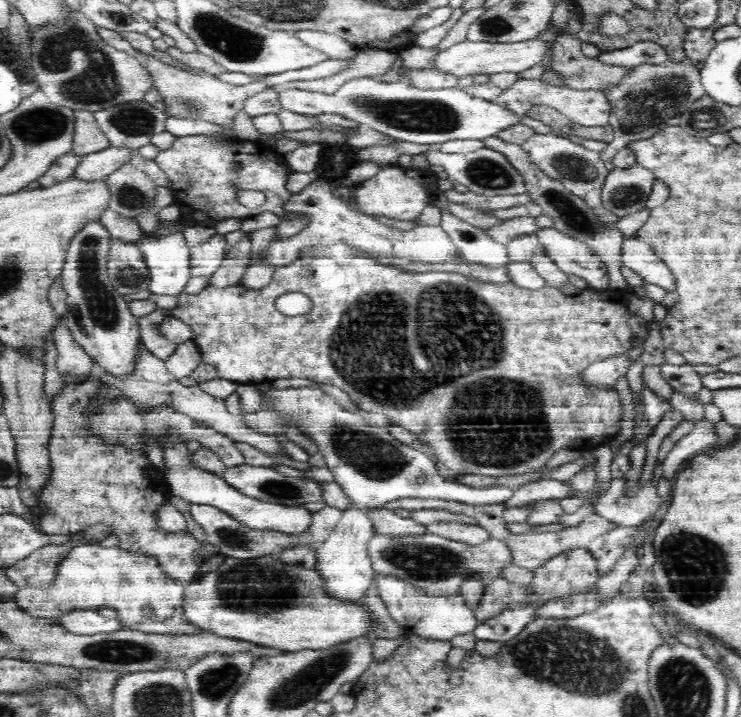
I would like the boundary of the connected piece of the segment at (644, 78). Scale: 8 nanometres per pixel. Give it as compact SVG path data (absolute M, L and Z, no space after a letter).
M690 57L674 61L668 59L662 64L642 64L636 66L632 76L628 76L620 86L604 90L612 103L609 124L614 128L615 138L600 152L600 159L613 162L614 158L626 148L626 144L662 132L667 127L677 126L684 113L687 113L695 102L707 96L702 84L702 71L696 67Z

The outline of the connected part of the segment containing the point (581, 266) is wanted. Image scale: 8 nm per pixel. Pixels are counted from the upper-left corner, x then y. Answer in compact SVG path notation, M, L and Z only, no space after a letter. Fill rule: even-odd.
M552 227L539 228L536 237L541 245L546 245L548 256L554 258L560 270L566 274L578 274L586 279L588 286L606 289L609 273L605 264L594 256L585 244L556 232Z

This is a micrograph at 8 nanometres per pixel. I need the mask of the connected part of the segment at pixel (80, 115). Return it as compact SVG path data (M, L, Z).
M76 111L77 134L74 138L73 153L76 157L84 159L90 154L102 153L110 149L111 141L100 131L93 113Z

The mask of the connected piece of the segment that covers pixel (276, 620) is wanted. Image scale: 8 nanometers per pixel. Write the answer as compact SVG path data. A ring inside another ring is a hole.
M275 557L238 560L227 558L217 572L210 572L183 588L182 619L186 625L209 633L214 637L232 641L242 641L254 646L262 646L267 651L294 652L306 648L328 648L338 642L350 640L354 636L370 634L368 617L359 603L338 603L330 601L321 590L321 580L314 570L299 566L280 564Z

